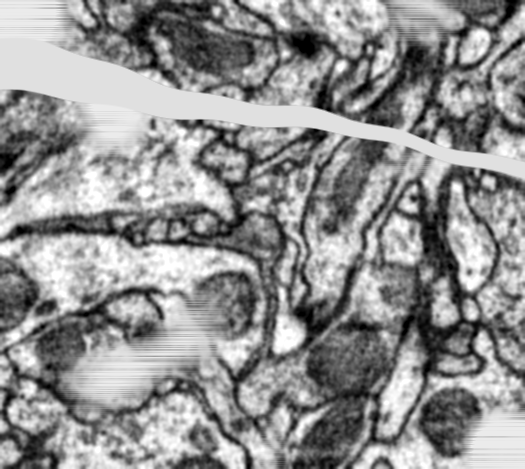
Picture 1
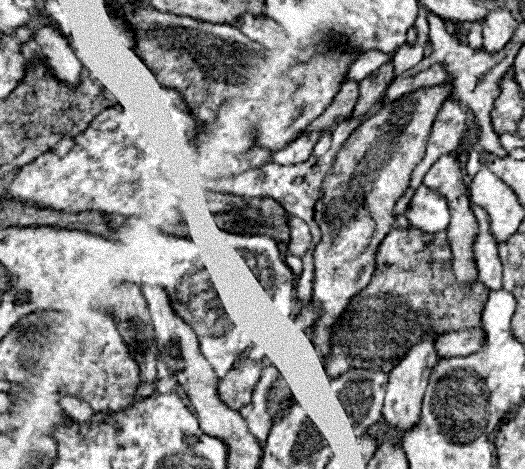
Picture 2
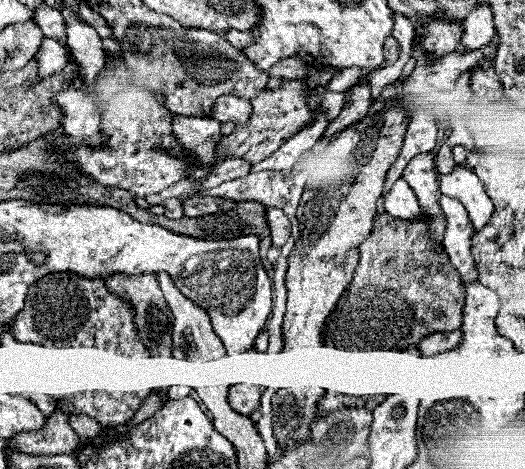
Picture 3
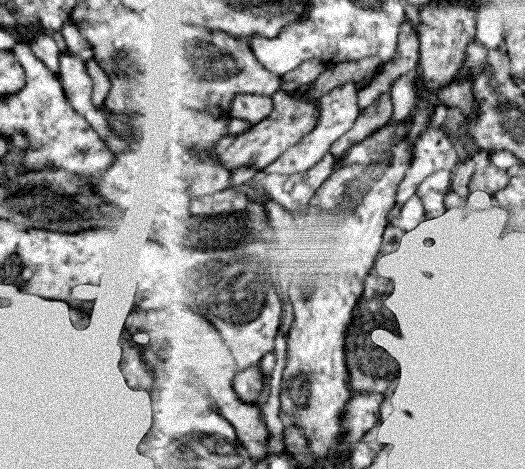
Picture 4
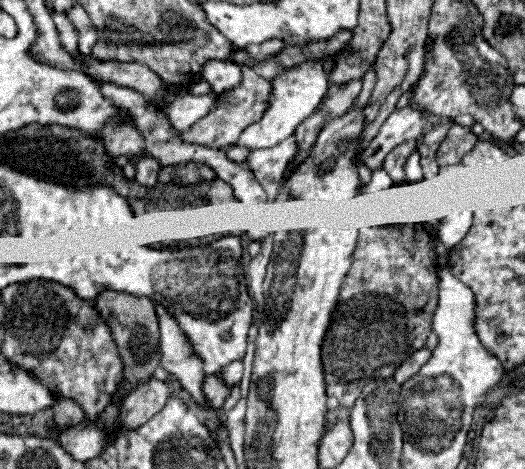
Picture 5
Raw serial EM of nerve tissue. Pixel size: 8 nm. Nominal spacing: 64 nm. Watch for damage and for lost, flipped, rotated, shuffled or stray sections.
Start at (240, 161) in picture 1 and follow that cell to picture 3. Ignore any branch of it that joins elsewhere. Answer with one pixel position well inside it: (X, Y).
(199, 136)

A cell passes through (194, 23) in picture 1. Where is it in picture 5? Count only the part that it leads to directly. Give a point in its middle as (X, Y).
(167, 33)

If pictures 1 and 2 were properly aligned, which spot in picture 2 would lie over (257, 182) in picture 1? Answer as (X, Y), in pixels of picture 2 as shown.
(271, 164)

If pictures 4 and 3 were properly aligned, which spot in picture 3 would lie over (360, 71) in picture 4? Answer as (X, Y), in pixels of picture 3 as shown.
(342, 74)

